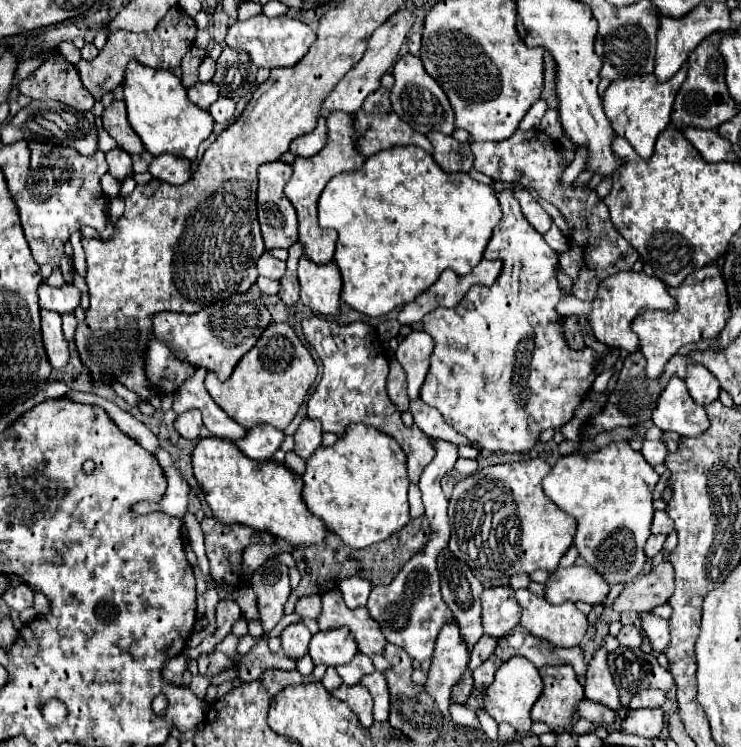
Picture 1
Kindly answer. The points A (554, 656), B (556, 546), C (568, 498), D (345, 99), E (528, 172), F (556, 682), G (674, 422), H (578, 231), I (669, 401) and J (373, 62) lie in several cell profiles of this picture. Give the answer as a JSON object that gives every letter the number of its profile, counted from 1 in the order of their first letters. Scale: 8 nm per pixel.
{"A":1,"B":2,"C":3,"D":4,"E":5,"F":6,"G":7,"H":5,"I":7,"J":4}

